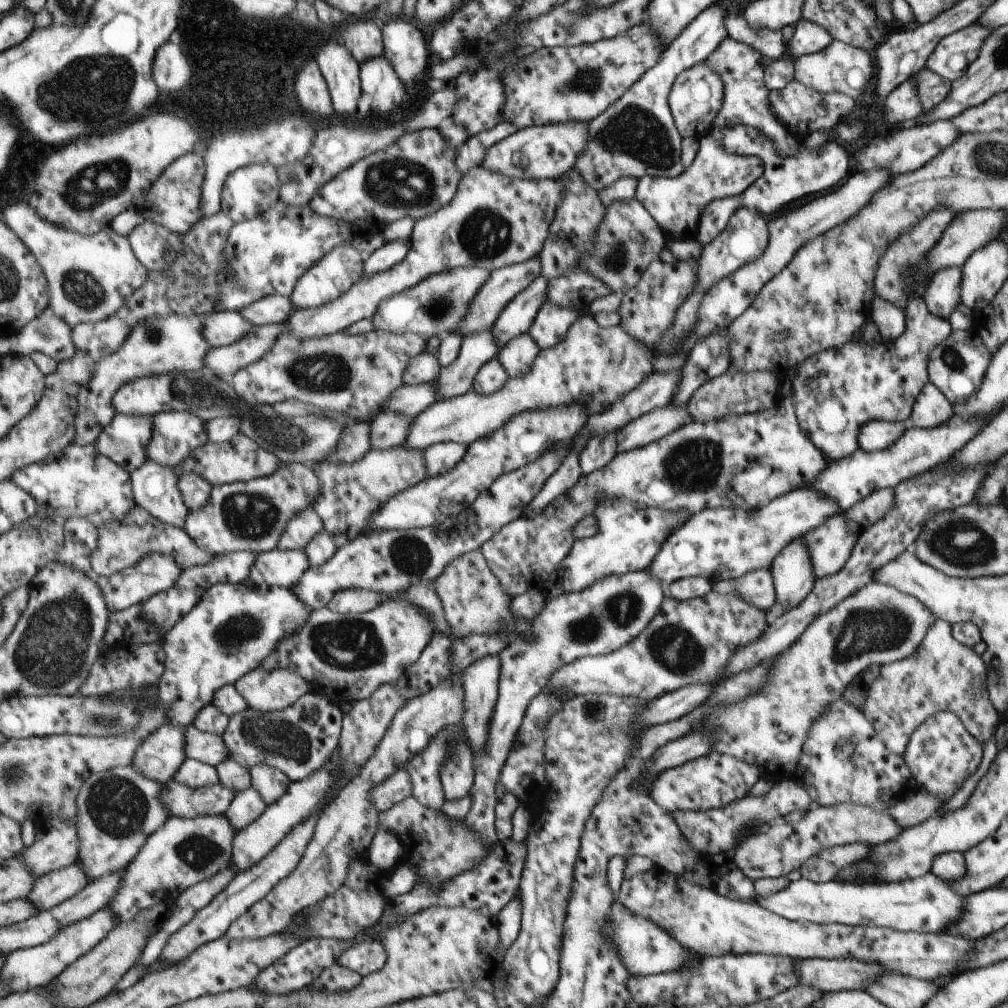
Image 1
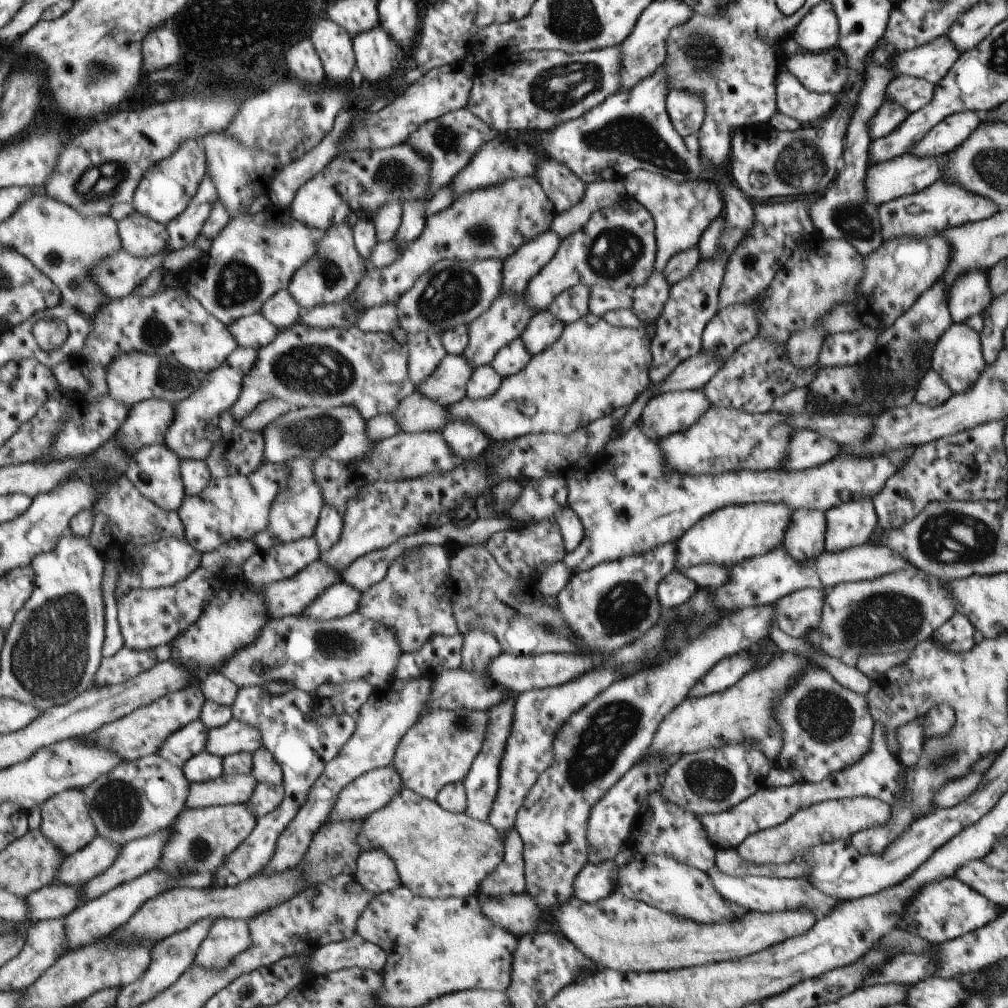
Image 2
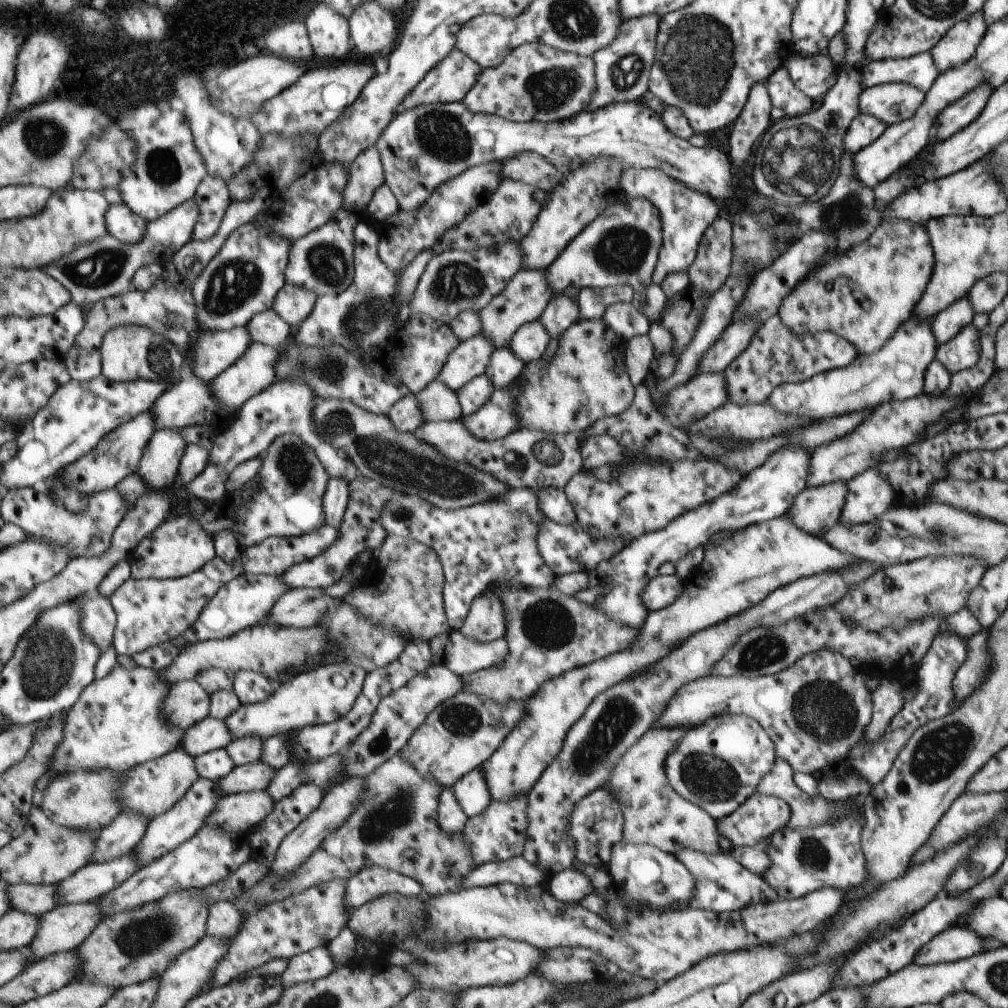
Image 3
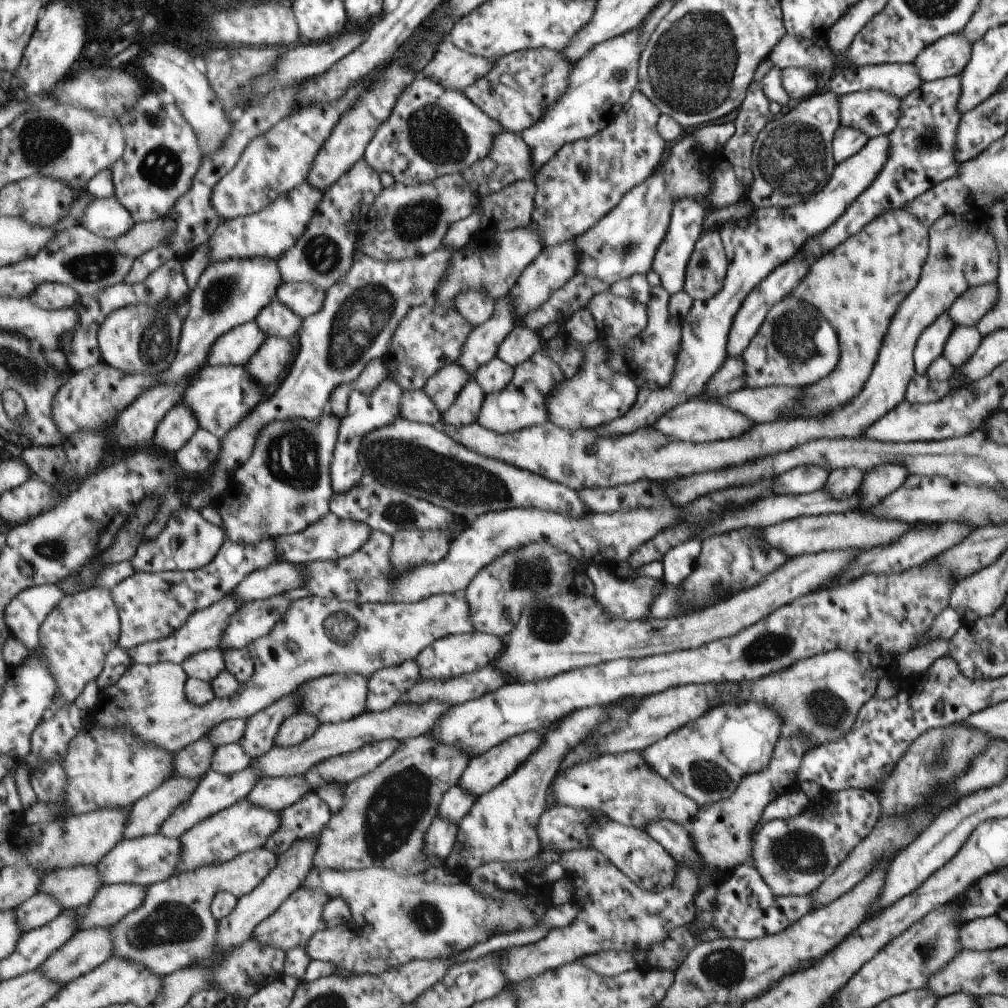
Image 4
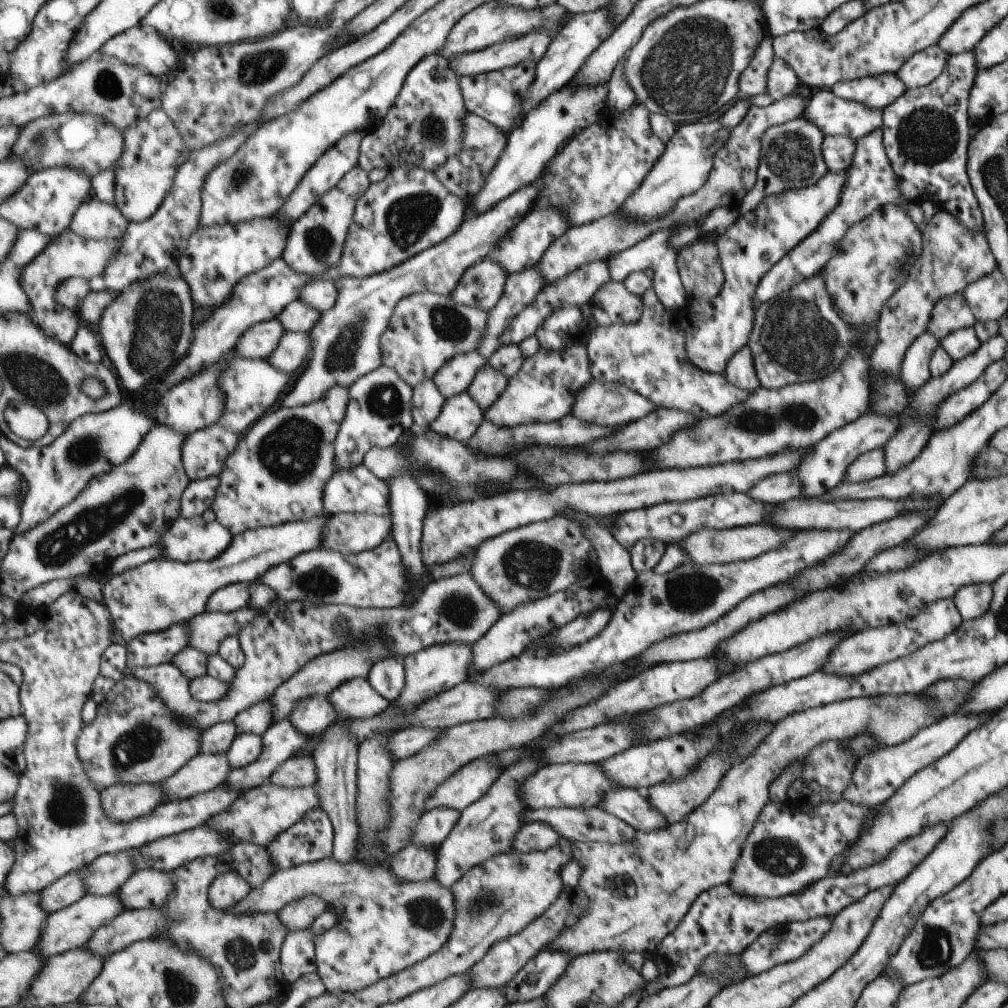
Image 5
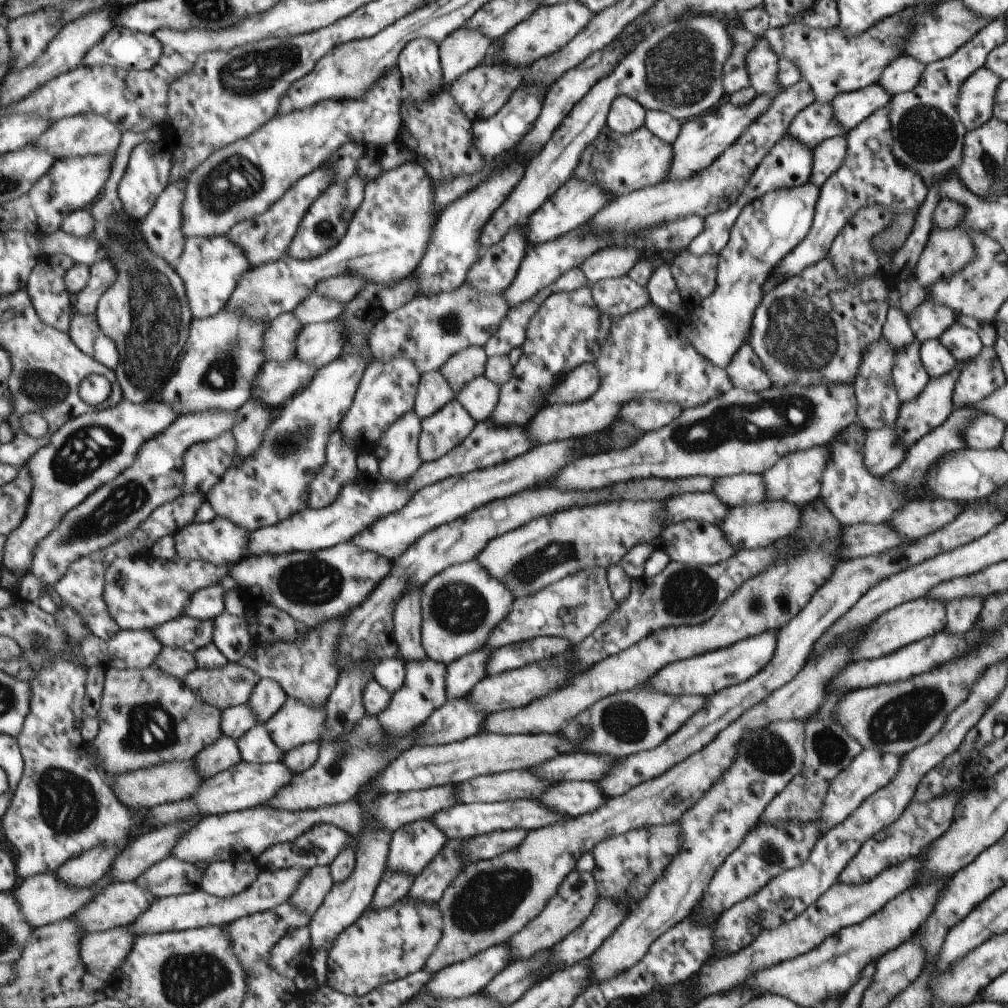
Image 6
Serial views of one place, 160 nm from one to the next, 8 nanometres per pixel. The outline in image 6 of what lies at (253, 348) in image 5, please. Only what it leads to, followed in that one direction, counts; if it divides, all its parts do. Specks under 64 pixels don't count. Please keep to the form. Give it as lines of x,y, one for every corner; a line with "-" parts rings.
287,312
285,315
273,320
273,323
269,324
269,332
265,332
265,358
269,361
289,361
297,359
297,342
299,342
301,330
303,330
303,324
295,316
295,312

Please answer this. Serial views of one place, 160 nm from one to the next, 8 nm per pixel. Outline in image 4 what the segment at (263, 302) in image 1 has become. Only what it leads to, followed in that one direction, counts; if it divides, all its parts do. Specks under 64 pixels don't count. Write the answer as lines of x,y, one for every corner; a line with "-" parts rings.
283,283
277,296
280,302
305,320
323,310
327,290
310,283

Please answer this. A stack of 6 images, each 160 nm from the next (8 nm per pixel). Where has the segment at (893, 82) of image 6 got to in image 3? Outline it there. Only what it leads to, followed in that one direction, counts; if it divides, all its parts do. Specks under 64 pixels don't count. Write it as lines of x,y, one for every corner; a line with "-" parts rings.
981,11
974,12
946,30
929,51
937,70
942,73
969,60
986,30

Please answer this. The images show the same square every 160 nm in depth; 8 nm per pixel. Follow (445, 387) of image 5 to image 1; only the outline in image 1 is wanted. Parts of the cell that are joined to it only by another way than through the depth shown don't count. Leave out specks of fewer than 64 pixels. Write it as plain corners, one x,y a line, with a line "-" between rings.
383,412
371,422
372,450
402,446
413,426
413,418
401,412

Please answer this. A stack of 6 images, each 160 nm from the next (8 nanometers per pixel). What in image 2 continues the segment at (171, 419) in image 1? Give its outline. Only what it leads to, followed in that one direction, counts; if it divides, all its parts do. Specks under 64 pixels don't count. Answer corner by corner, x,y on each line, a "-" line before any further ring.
237,347
225,363
203,377
202,387
192,394
191,399
176,404
174,421
166,432
165,444
178,454
181,461
205,460
212,447
202,431
216,426
219,416
235,404
241,394
244,376
252,369
257,357
257,350

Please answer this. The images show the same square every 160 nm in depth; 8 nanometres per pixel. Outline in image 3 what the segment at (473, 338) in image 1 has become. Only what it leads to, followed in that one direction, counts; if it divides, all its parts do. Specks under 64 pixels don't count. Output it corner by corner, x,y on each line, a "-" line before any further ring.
518,270
503,290
477,313
481,323
479,334
482,334
495,349
507,347
513,333
522,324
538,320
551,296
545,285
544,270

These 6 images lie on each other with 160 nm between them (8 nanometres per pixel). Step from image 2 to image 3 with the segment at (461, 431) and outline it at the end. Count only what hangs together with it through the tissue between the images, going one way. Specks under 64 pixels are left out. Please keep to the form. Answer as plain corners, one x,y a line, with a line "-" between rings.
495,389
489,400
470,415
460,415
459,420
474,437
492,441
503,438
509,431
517,429
514,414
514,391

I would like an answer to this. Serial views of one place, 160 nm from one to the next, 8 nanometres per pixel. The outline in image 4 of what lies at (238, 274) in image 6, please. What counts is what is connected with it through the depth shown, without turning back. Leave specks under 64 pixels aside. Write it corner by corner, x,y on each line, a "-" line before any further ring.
308,181
299,188
275,200
263,211
238,217
219,223
215,234
209,238
207,244
211,248
209,252
209,264
225,262
225,260
247,260
255,256
267,256
273,260
280,260
305,234
309,222
313,220
313,214
317,212
324,192
313,188

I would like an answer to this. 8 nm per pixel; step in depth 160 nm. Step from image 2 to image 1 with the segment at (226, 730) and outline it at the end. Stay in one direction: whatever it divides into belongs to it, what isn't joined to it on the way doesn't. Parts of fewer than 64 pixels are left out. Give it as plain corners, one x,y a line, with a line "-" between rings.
190,725
187,728
187,737
189,744
185,750
188,758
217,767
231,756
222,735
204,732

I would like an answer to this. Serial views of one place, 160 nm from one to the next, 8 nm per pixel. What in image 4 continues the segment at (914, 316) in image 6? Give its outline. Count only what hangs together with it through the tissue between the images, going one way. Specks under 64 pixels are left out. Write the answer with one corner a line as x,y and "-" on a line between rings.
996,281
972,286
962,292
946,311
955,327
976,325
996,303
997,297

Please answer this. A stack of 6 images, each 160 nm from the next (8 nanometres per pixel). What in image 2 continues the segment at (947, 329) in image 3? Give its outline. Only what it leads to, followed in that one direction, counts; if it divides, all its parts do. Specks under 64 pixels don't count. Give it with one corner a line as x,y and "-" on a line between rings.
973,269
959,273
948,288
946,305
953,323
963,323
969,315
980,314
991,302
988,270

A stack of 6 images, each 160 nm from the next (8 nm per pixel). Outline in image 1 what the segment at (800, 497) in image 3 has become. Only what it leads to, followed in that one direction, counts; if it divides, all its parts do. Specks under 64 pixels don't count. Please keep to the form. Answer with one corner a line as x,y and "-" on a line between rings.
803,535
793,538
774,558
770,565
770,574
774,590
774,602
785,608
788,612
791,608
800,604
813,588
815,576
809,560
809,550
805,546

